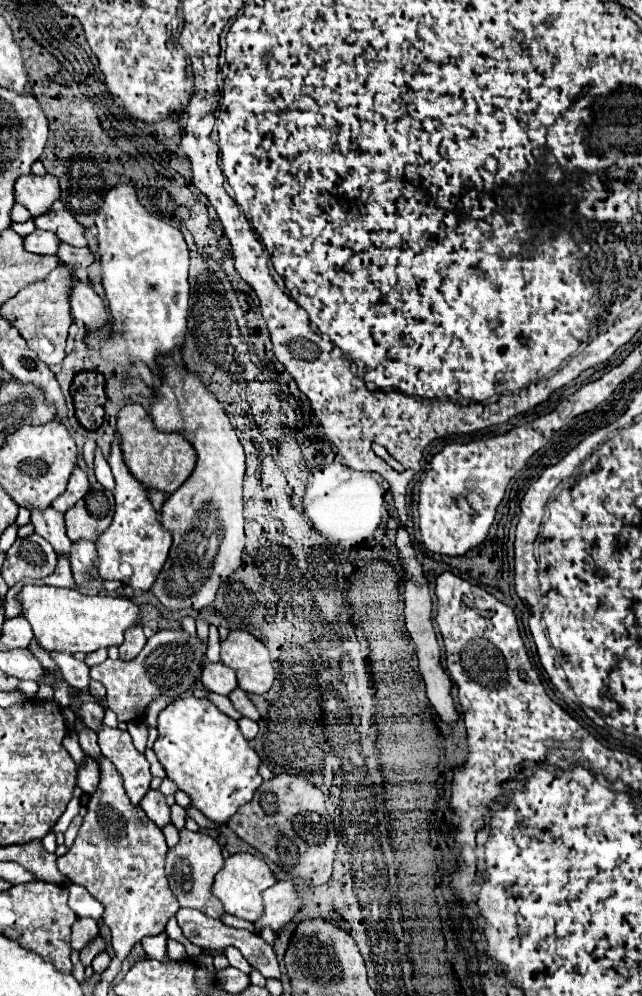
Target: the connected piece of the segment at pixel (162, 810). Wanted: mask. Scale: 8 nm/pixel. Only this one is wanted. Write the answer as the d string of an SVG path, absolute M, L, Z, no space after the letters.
M149 790L139 806L145 810L149 820L153 820L159 828L169 824L169 806L165 804L165 796L159 790Z

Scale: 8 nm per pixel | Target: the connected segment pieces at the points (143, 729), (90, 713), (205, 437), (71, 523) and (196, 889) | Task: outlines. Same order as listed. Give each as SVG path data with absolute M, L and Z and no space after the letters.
M131 720L131 722L127 722L127 730L131 732L135 748L139 752L145 752L145 744L147 744L147 726L145 726L145 722L143 720Z
M83 702L81 710L79 710L81 720L95 732L99 732L103 726L103 714L105 714L105 710L99 702Z
M173 356L165 360L165 364L161 366L161 374L163 374L163 386L155 394L155 404L151 406L151 418L159 430L179 432L195 448L197 464L193 474L183 482L183 486L177 492L173 492L165 500L161 508L161 526L167 532L171 532L173 546L161 574L151 586L151 594L161 602L165 610L171 610L171 612L183 610L183 608L201 610L213 604L217 590L225 582L225 578L241 568L241 554L245 544L243 496L241 496L243 474L245 474L245 452L223 410L223 404L211 392L207 392L207 388L201 384L201 380L195 374L189 374L187 370L179 370Z
M85 500L80 501L65 512L65 526L67 526L67 536L73 542L87 540L87 542L97 542L99 536L109 528L114 514L114 502L111 504L109 513L105 518L93 518L85 510Z
M187 828L179 830L179 844L167 850L167 862L165 862L165 874L169 880L169 886L173 894L177 896L179 904L185 908L201 910L203 914L211 918L223 916L221 902L211 894L213 876L223 868L223 856L219 844L205 832L191 832Z

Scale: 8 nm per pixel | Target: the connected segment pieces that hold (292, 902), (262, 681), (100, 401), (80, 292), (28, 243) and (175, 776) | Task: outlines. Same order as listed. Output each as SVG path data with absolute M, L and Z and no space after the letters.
M289 880L277 882L275 886L263 892L263 914L259 920L253 922L255 932L261 932L263 928L271 928L277 932L301 908L303 908L303 900L297 896L293 884Z
M235 630L221 642L221 662L237 672L239 688L247 694L265 694L275 680L267 648L249 632Z
M79 372L73 378L71 396L75 414L85 430L97 430L105 416L105 378L99 372Z
M73 278L69 304L71 304L73 318L83 322L87 328L99 328L101 324L107 322L107 312L105 312L101 298L83 280Z
M35 230L27 236L23 236L25 250L35 252L35 254L55 254L59 242L61 240L53 232L45 232L45 230Z
M177 698L159 714L157 730L159 736L153 750L167 778L189 794L191 806L201 810L209 820L225 824L261 786L263 778L257 772L259 756L243 738L237 722L219 712L207 698Z

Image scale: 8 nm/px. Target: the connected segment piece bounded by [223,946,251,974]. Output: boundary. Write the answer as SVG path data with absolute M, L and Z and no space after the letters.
M227 946L227 948L223 948L223 950L225 950L225 956L227 956L227 960L229 960L229 964L231 964L233 968L237 968L237 970L241 970L241 972L245 972L245 974L249 974L249 972L251 972L249 962L241 956L241 952L239 952L237 948Z

